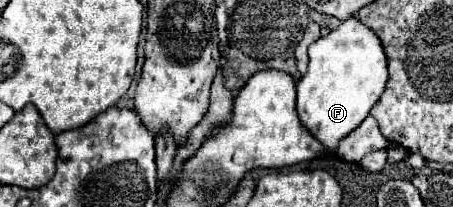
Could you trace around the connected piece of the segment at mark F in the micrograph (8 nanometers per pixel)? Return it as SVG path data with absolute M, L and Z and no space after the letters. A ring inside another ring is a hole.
M356 17L342 21L330 35L312 43L308 55L308 71L296 83L296 111L302 127L328 151L334 151L368 117L372 105L380 99L388 81L386 55L378 37Z

